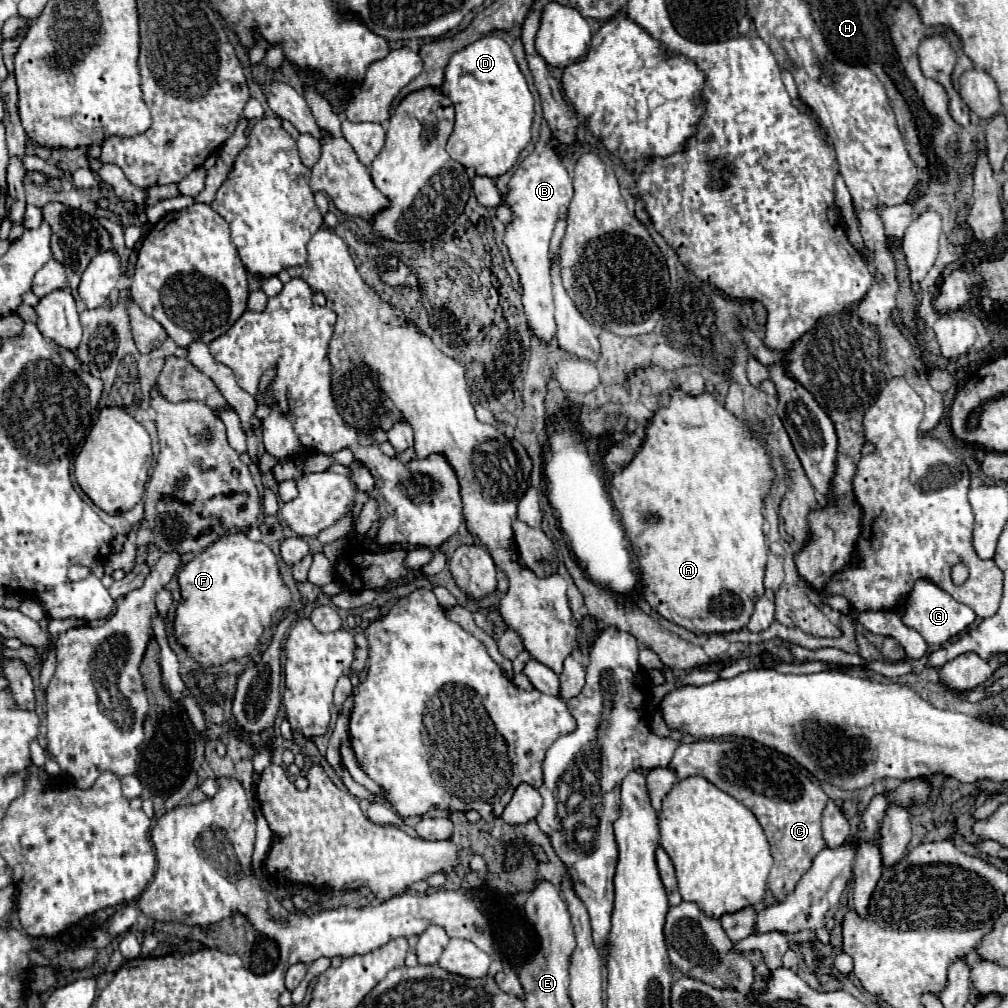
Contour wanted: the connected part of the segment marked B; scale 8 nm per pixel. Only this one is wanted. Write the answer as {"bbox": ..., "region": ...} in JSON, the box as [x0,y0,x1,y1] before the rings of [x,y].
{"bbox":[504,121,572,345],"region":[[[542,121],[540,139],[536,149],[518,165],[510,179],[510,191],[506,195],[506,205],[514,213],[514,221],[506,225],[504,243],[512,255],[512,261],[520,273],[522,283],[522,305],[528,319],[530,333],[538,337],[544,345],[550,345],[556,337],[554,323],[554,303],[552,303],[552,283],[550,283],[550,263],[548,263],[548,243],[558,219],[566,215],[568,203],[572,199],[572,179],[566,167],[560,163],[554,149],[548,147],[552,131],[546,121]]]}

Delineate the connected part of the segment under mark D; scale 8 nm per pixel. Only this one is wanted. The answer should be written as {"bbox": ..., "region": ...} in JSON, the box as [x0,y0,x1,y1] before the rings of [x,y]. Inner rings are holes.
{"bbox":[442,35,534,179],"region":[[[486,35],[456,51],[446,67],[442,93],[454,105],[462,105],[456,111],[454,131],[446,145],[448,155],[464,167],[472,167],[478,175],[492,179],[512,169],[532,139],[534,97],[508,43],[496,35]]]}

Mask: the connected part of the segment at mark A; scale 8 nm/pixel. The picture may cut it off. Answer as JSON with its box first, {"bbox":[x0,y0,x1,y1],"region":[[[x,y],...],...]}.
{"bbox":[610,389,774,633],"region":[[[680,389],[672,391],[670,397],[670,407],[668,409],[658,409],[652,423],[646,429],[646,441],[642,445],[642,449],[636,453],[636,457],[630,461],[630,465],[626,465],[612,481],[610,481],[610,497],[612,503],[616,507],[616,511],[622,517],[624,529],[626,529],[626,537],[632,543],[632,551],[636,553],[638,561],[640,561],[640,571],[642,571],[642,597],[644,601],[656,609],[656,613],[660,613],[664,619],[696,633],[730,633],[730,631],[738,631],[744,629],[748,625],[748,619],[754,611],[754,603],[764,595],[764,565],[766,565],[766,557],[768,557],[768,545],[766,545],[766,535],[762,531],[764,525],[764,517],[762,517],[762,501],[770,489],[770,483],[774,479],[772,467],[770,467],[770,457],[766,453],[766,449],[762,447],[760,439],[754,439],[746,433],[746,427],[724,407],[718,403],[716,393],[702,393],[698,397],[690,397],[684,395]]]}

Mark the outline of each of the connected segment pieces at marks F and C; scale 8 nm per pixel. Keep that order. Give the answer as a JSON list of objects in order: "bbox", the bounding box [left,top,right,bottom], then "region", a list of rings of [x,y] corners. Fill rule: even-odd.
[{"bbox":[174,531,292,667],"region":[[[242,531],[220,537],[192,561],[182,565],[178,571],[178,583],[182,601],[176,607],[174,637],[200,667],[220,667],[232,659],[250,655],[256,649],[264,629],[270,625],[272,615],[278,609],[288,609],[292,603],[292,593],[282,581],[280,565],[272,549],[262,541],[250,541]]]},{"bbox":[668,739,828,901],"region":[[[718,739],[680,743],[668,767],[678,779],[692,775],[708,779],[714,787],[732,795],[756,815],[768,837],[774,857],[774,867],[768,877],[768,889],[774,893],[776,901],[784,901],[784,897],[796,887],[800,877],[810,869],[812,859],[826,847],[820,829],[820,815],[826,807],[828,797],[820,789],[820,785],[812,783],[808,775],[798,765],[792,765],[788,757],[780,755],[778,751],[774,753],[760,743],[756,743],[756,747]]]}]

